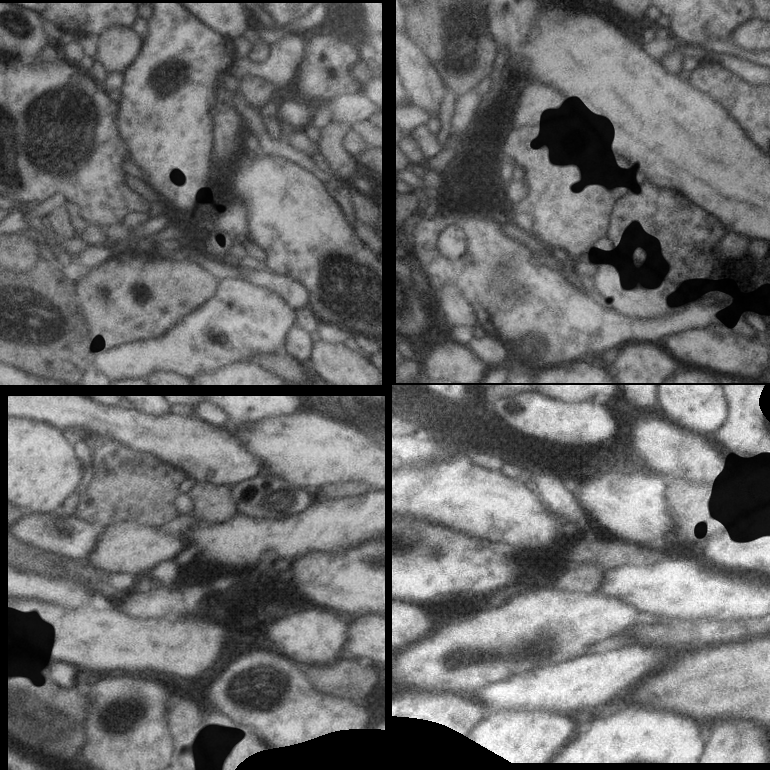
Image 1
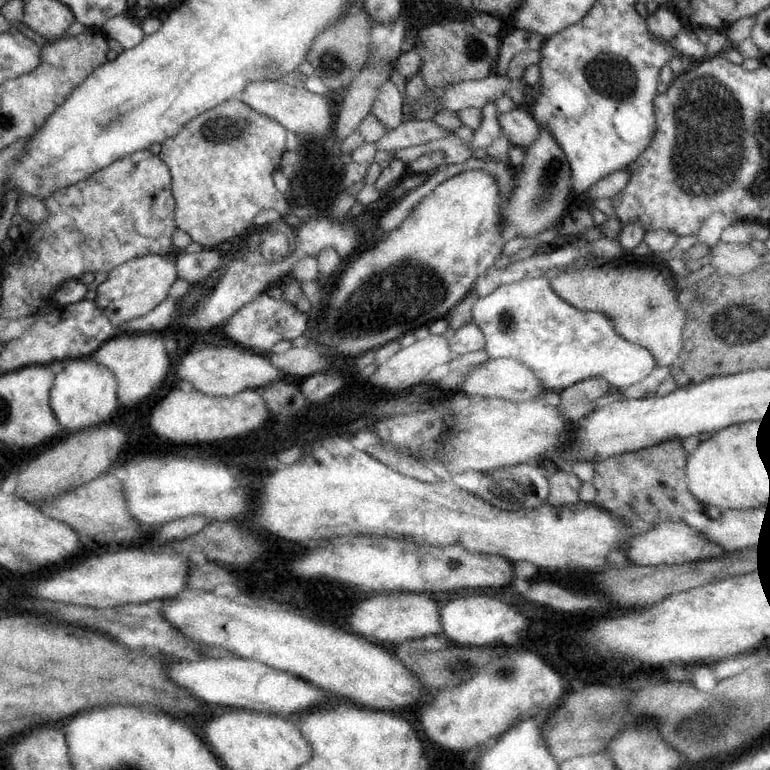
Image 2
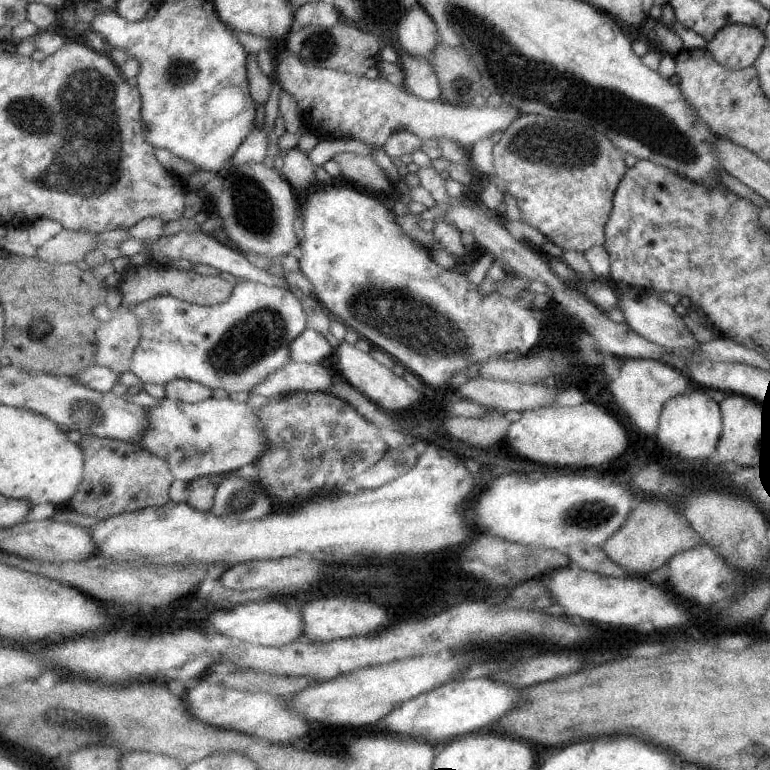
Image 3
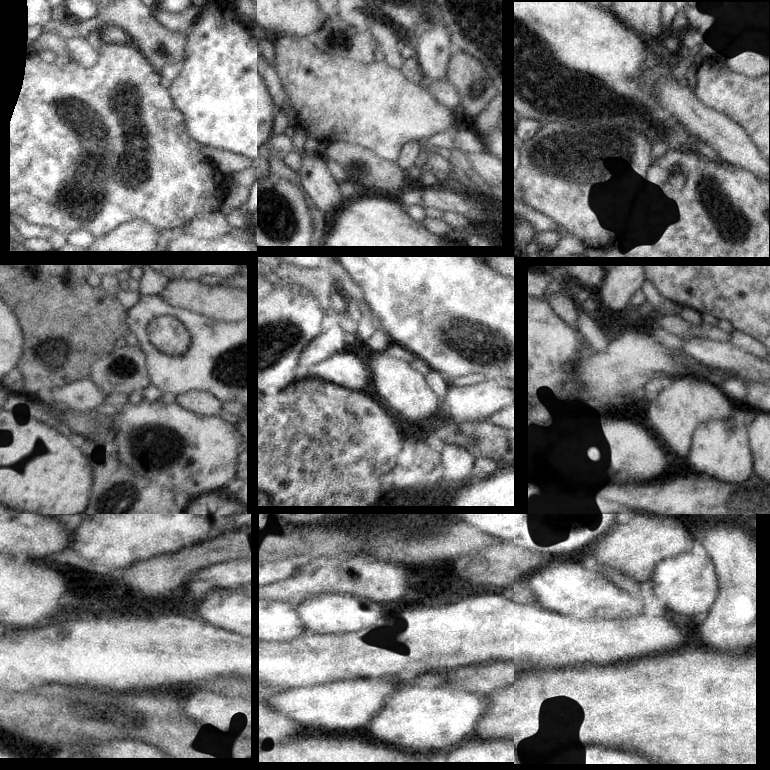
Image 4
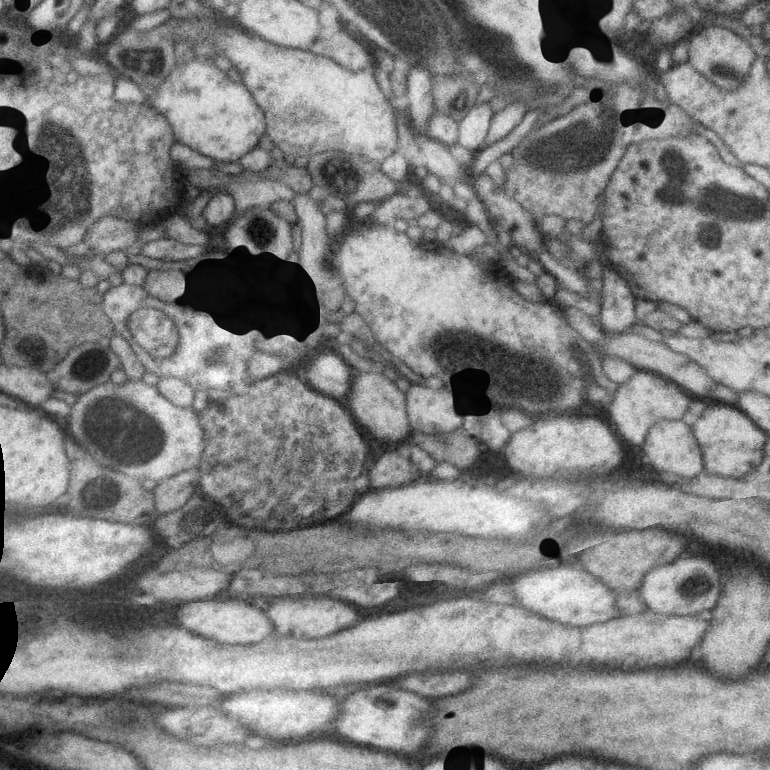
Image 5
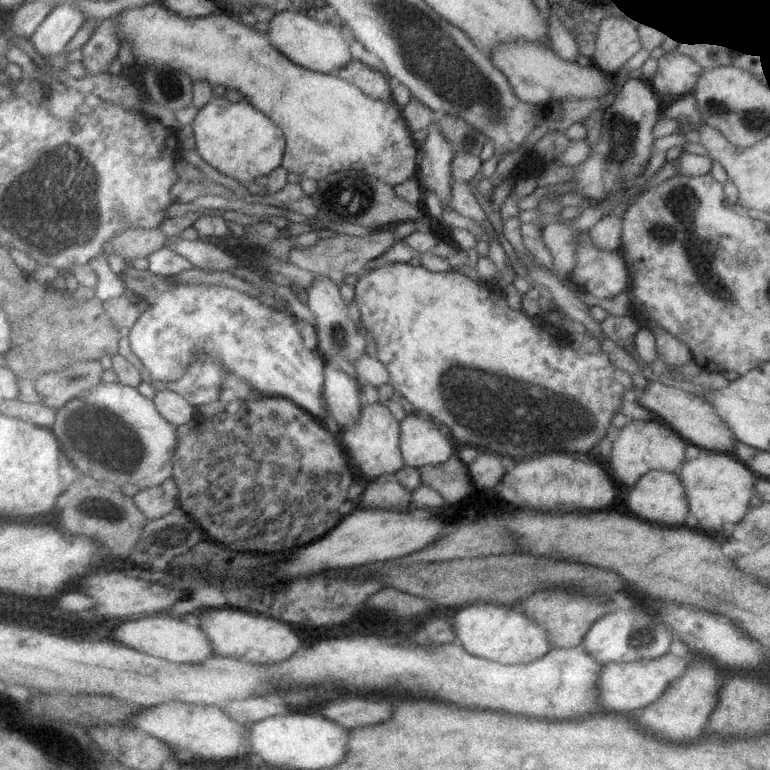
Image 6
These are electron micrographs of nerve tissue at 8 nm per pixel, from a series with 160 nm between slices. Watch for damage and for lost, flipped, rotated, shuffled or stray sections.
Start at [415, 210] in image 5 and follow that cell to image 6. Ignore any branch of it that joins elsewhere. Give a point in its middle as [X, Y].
[342, 256]

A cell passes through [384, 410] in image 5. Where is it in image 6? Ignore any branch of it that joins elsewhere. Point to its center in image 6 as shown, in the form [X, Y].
[372, 445]

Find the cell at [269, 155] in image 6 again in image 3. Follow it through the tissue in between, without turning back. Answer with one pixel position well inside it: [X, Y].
[195, 99]

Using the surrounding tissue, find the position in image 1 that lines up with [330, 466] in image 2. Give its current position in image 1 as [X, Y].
[444, 469]

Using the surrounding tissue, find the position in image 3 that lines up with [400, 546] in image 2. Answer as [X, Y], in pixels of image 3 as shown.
[364, 553]

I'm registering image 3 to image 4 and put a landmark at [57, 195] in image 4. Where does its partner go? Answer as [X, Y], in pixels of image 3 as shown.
[27, 196]

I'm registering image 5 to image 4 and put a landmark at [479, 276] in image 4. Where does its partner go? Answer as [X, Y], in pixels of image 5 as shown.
[446, 280]

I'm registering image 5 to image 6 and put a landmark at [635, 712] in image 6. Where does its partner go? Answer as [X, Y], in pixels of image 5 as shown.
[681, 670]

